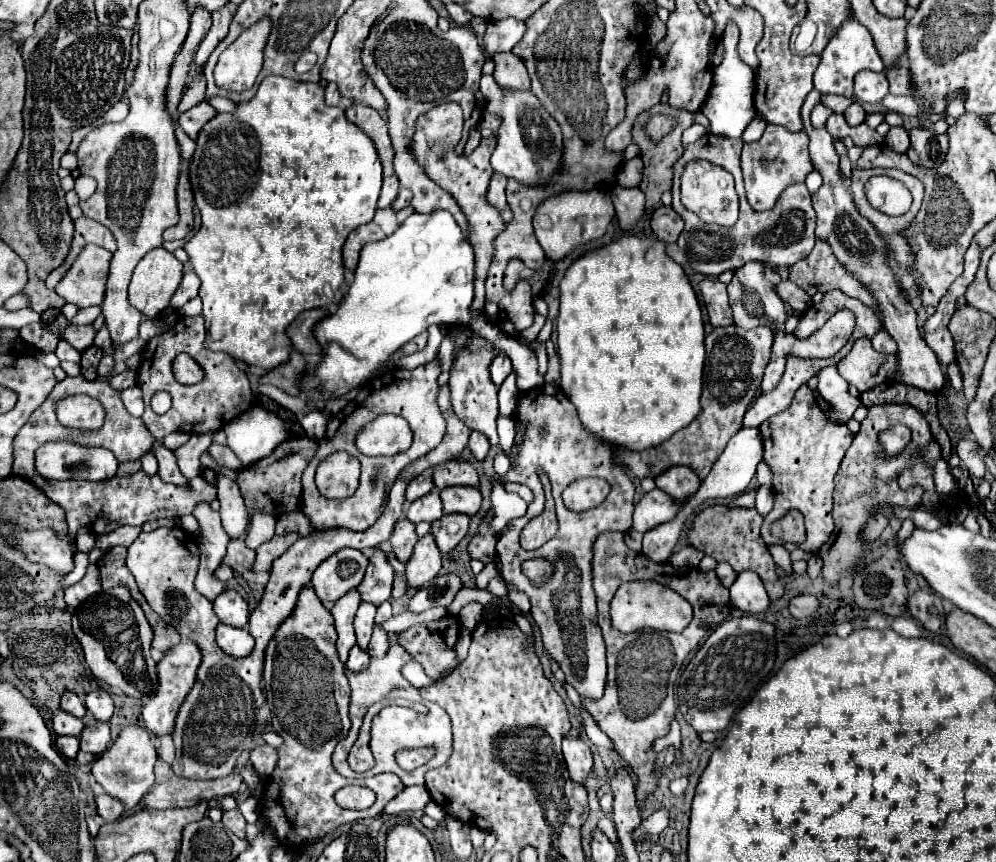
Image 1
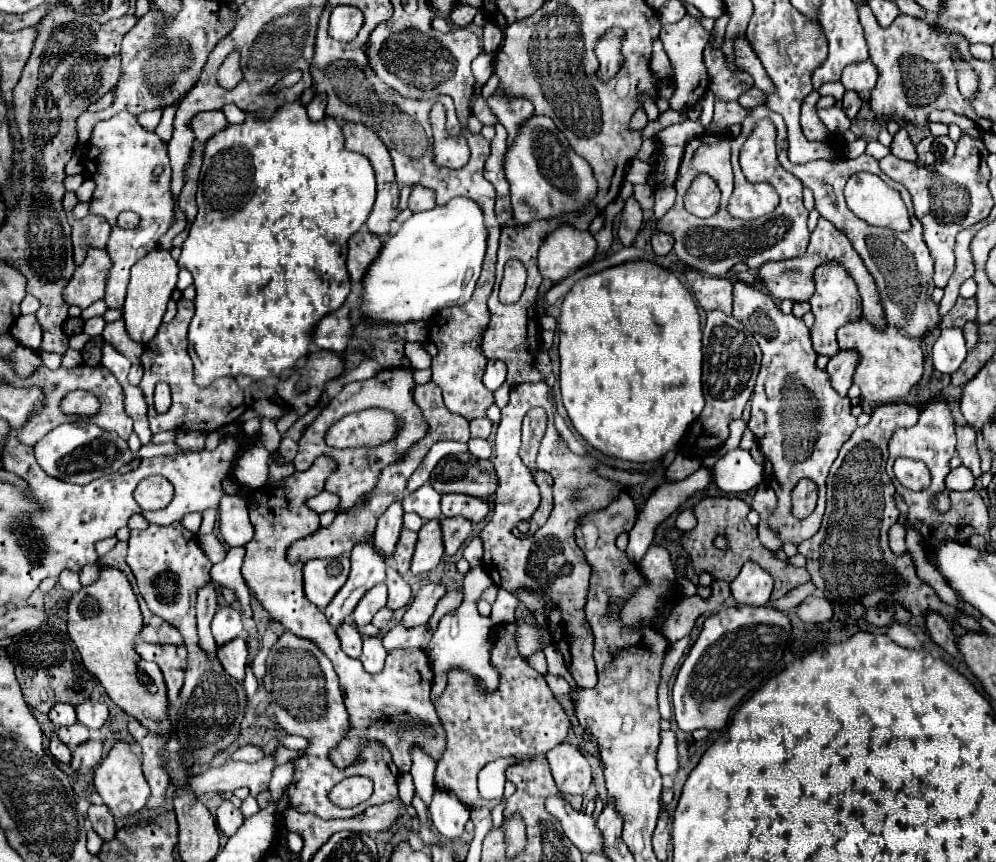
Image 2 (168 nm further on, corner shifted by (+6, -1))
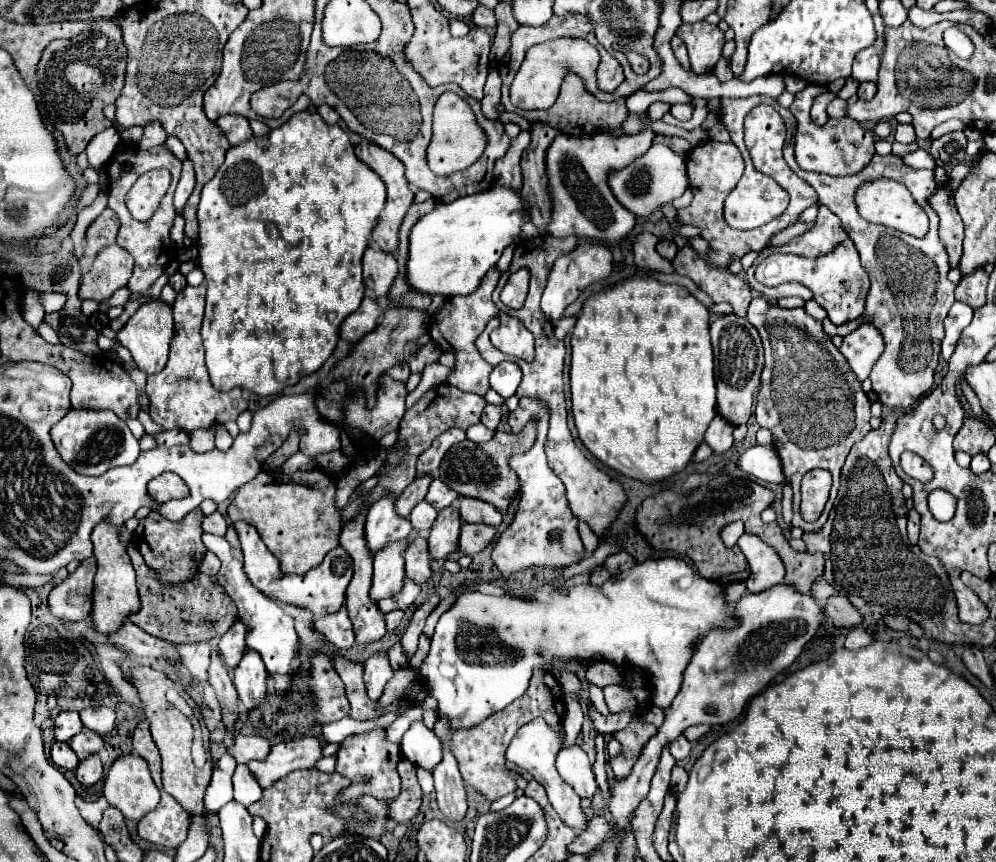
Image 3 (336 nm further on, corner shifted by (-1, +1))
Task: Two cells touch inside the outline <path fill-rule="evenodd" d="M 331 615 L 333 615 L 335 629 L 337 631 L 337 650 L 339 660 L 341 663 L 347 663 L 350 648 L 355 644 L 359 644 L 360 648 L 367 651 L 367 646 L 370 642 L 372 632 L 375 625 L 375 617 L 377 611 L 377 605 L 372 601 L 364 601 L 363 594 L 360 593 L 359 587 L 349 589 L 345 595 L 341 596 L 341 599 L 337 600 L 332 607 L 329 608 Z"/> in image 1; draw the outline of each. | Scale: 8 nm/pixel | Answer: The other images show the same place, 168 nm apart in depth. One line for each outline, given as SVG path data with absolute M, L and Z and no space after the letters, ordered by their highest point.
M355 587L349 589L349 592L329 608L338 635L336 646L339 660L344 664L347 663L350 648L356 643L354 618L362 600L363 594L360 593L359 587Z
M362 600L354 618L356 643L364 651L367 651L367 646L374 630L376 611L377 605L373 604L372 601Z

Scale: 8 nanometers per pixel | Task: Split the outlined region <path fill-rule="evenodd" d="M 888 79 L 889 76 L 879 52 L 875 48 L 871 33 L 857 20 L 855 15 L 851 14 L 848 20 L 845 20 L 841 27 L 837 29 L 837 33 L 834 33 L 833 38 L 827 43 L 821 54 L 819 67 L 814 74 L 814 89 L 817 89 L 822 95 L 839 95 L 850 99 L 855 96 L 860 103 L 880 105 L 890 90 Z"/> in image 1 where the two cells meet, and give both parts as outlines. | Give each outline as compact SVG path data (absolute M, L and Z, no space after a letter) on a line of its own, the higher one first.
M851 14L848 20L845 20L837 29L837 33L834 33L821 54L819 67L814 74L814 89L822 95L839 95L852 99L854 97L853 77L860 70L886 72L871 33L857 20L855 15Z
M860 70L853 77L854 96L860 103L880 105L890 90L887 72Z

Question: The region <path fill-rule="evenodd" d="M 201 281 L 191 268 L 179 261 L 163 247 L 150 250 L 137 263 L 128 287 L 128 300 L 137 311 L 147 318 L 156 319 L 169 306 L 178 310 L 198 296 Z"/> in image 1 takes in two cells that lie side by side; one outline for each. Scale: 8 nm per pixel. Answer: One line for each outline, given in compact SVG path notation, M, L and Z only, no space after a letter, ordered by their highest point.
M163 247L150 250L137 263L128 287L128 300L137 311L147 318L156 319L170 306L173 294L181 284L186 266Z
M189 267L185 268L181 284L179 284L177 291L173 294L172 300L170 300L170 306L176 310L182 308L184 304L187 304L192 298L198 296L200 285L201 281L194 274L194 271Z

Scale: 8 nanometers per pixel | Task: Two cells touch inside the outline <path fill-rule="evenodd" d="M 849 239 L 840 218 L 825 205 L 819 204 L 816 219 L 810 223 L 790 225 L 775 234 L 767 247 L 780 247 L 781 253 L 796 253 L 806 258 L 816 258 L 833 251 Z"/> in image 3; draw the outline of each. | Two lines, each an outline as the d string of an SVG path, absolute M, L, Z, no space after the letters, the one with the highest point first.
M819 204L814 226L803 235L793 238L782 245L781 253L796 253L806 258L816 258L833 251L849 239L847 231L842 228L840 218L834 215L825 205Z
M799 221L796 224L790 225L780 231L778 234L775 234L767 247L778 247L786 245L793 238L803 235L808 229L811 229L814 226L814 222L810 223L800 223Z

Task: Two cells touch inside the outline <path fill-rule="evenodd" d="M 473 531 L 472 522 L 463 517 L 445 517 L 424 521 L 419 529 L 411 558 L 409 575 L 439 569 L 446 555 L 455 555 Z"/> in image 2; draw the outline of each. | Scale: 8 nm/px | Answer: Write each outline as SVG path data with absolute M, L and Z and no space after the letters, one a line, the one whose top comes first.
M463 517L440 518L444 556L455 555L473 531L472 522Z
M440 519L424 521L417 532L418 538L411 558L409 575L439 569L443 563L444 547Z

